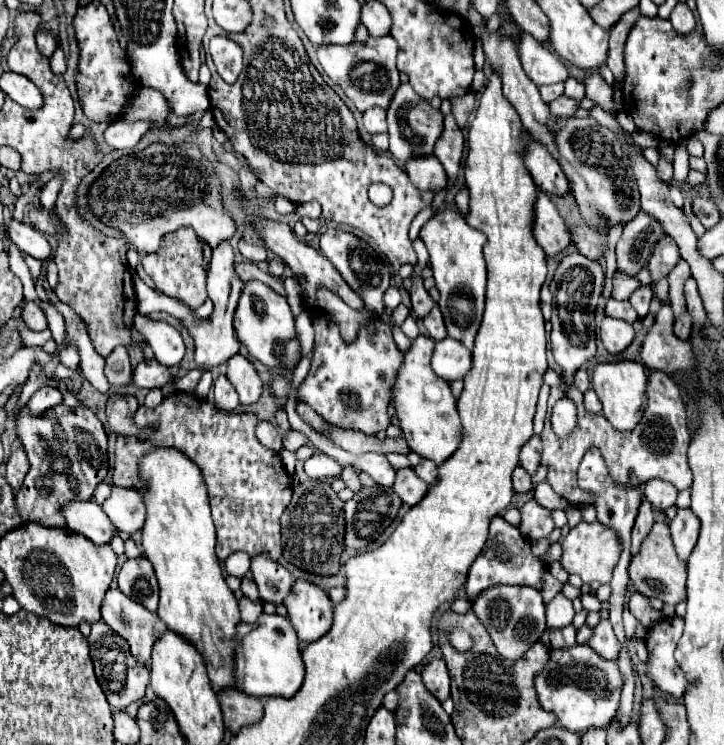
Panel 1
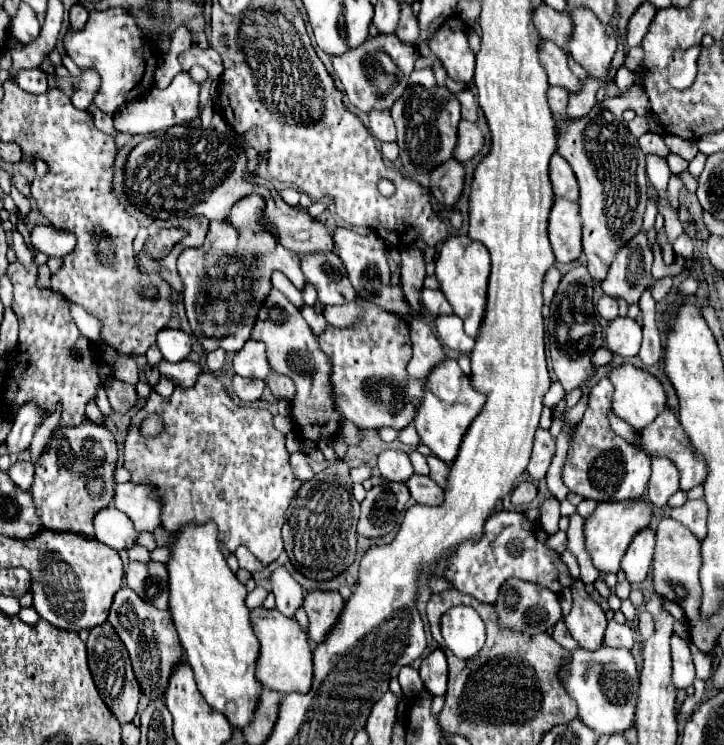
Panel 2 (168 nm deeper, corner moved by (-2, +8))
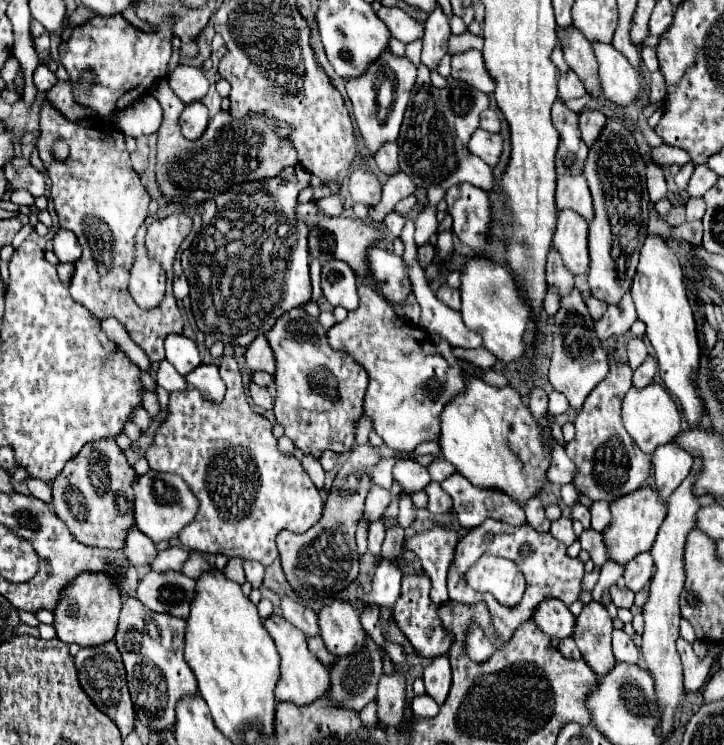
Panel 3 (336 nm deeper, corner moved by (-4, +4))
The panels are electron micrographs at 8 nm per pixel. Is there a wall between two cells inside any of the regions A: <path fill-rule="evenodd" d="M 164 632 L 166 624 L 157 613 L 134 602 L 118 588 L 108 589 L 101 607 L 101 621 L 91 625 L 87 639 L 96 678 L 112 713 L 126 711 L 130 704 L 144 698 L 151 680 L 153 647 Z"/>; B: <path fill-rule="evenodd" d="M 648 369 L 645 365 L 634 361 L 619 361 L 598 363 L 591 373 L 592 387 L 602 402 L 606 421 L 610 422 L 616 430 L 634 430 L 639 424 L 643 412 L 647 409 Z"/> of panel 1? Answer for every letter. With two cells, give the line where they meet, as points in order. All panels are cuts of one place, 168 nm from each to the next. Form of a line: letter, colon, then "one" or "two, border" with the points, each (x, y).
A: two, border (101, 621), (127, 643), (130, 654), (137, 661), (149, 668)
B: one

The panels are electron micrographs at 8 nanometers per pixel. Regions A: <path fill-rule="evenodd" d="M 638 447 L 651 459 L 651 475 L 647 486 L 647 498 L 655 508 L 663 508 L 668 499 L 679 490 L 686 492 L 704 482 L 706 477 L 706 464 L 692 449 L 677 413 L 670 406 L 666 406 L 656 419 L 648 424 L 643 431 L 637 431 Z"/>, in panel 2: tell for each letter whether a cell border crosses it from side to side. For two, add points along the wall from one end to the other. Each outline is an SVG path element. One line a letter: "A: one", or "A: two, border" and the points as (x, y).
A: two, border (650, 458), (652, 456), (667, 457), (674, 464), (678, 472), (678, 484), (681, 489)

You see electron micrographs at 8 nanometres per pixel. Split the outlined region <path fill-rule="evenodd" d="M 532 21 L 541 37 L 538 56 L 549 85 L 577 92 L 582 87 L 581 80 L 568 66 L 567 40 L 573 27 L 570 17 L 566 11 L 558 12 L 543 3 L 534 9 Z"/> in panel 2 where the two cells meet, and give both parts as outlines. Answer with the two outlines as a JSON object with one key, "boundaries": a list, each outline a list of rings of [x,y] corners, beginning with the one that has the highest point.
{"boundaries":[[[[543,3],[534,9],[532,21],[541,39],[550,40],[560,48],[567,49],[573,25],[566,11],[558,12]]],[[[541,39],[538,56],[549,85],[562,87],[569,93],[577,92],[582,87],[581,80],[572,74],[568,66],[567,49],[560,48],[550,40]]]]}

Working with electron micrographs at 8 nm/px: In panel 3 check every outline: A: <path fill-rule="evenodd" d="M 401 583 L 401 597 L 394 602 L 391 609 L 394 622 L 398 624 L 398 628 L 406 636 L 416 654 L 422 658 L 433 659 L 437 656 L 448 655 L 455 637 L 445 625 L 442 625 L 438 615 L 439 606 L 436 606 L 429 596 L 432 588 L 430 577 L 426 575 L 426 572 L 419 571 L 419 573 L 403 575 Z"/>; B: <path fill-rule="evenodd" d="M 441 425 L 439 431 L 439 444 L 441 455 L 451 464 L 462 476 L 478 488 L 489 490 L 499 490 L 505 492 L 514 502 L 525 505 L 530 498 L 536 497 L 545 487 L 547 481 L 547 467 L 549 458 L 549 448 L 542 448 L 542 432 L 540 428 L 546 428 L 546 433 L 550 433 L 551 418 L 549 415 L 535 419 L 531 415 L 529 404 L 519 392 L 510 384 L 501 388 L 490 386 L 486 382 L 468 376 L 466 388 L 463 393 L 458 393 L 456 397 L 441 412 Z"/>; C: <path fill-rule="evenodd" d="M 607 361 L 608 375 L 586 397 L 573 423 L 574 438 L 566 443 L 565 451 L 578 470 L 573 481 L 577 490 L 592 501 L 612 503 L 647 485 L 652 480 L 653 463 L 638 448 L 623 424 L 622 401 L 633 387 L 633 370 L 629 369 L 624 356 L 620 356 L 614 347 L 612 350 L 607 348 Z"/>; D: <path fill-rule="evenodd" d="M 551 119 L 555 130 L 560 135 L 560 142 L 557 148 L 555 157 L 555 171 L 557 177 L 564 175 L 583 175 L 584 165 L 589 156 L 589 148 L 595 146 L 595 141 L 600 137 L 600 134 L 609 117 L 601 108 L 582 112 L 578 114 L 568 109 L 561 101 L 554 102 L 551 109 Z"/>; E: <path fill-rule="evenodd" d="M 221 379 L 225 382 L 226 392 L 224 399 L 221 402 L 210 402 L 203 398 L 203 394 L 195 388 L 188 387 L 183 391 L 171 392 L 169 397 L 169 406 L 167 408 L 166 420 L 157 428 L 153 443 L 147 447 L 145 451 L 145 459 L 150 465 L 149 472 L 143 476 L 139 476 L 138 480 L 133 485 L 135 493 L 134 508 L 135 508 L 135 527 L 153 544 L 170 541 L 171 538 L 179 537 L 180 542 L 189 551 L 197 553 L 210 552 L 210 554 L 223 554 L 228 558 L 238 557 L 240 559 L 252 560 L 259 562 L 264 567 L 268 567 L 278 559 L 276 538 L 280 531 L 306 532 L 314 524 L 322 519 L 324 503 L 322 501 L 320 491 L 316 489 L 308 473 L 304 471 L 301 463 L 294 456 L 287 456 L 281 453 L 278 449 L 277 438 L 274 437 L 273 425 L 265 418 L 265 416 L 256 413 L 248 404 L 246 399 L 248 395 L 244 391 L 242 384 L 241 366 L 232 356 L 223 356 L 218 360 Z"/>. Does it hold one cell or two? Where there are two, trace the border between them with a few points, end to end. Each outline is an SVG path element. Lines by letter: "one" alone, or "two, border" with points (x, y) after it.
A: one
B: one
C: one
D: two, border (579, 114), (578, 130), (581, 139), (588, 149)
E: two, border (151, 470), (177, 473), (185, 481), (198, 501), (195, 515), (181, 530), (179, 536)

